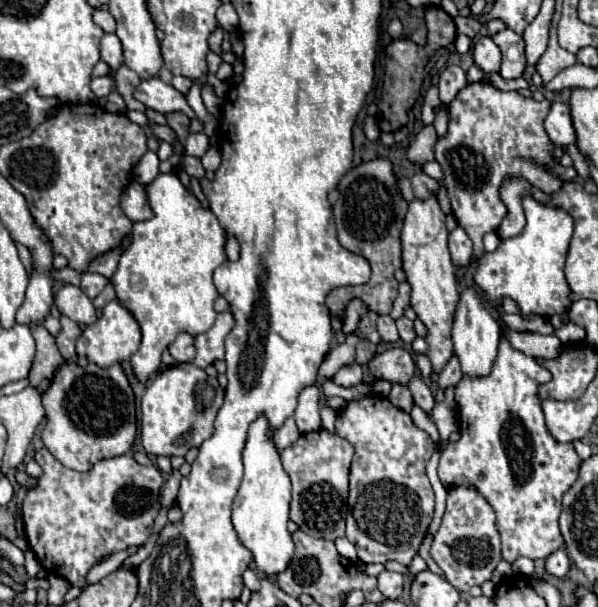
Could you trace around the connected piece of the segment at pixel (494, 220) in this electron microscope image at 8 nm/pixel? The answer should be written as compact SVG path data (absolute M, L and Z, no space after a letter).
M484 80L462 88L450 104L448 134L436 142L434 156L444 168L444 182L450 194L452 214L474 244L472 262L484 254L482 236L486 232L496 232L506 216L506 206L498 194L504 178L522 176L546 194L560 190L562 180L540 168L540 164L554 162L554 146L542 128L548 112L550 100L536 102L520 96L518 92L502 92Z

